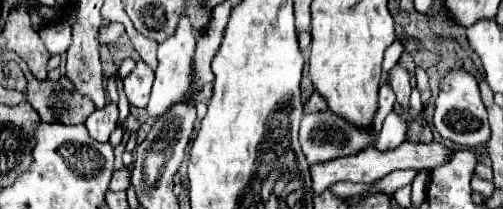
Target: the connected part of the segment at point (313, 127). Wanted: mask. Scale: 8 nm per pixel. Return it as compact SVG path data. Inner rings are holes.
M389 84L381 85L378 95L378 107L373 115L373 121L367 129L361 129L353 123L349 123L347 119L343 119L341 115L335 115L333 111L319 111L319 113L307 113L301 119L301 129L299 129L299 143L303 149L303 155L307 157L309 165L317 165L317 163L327 163L339 157L349 157L349 155L357 155L359 151L367 149L379 135L383 119L393 111L395 103L395 94Z

